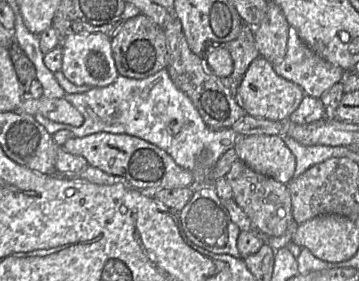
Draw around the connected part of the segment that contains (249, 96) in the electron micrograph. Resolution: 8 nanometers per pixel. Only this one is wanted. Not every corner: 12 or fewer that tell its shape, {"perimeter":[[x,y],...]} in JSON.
{"perimeter":[[263,57],[237,92],[247,115],[288,119],[305,96]]}

